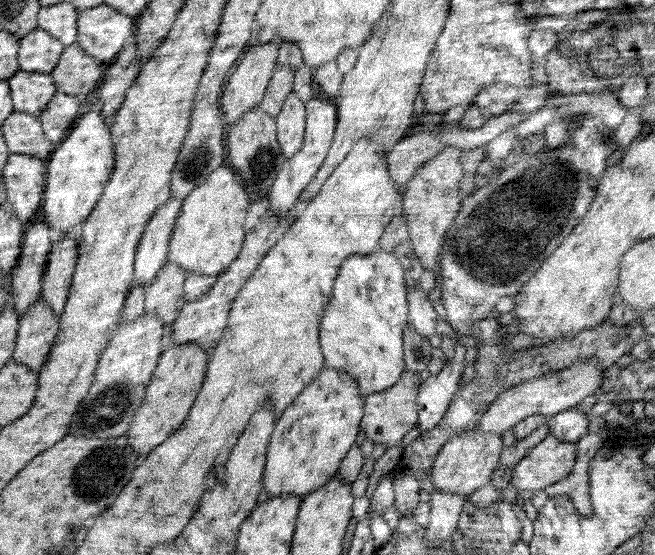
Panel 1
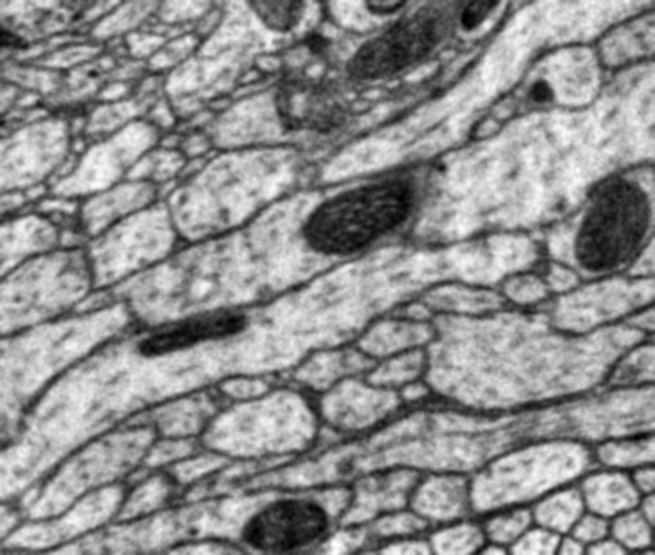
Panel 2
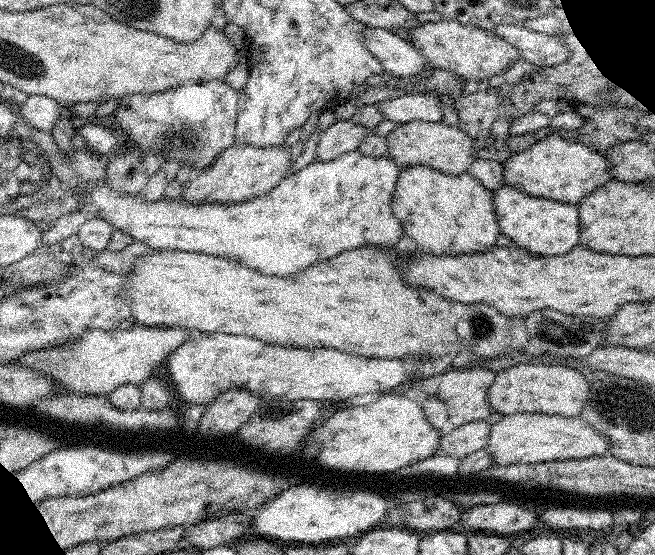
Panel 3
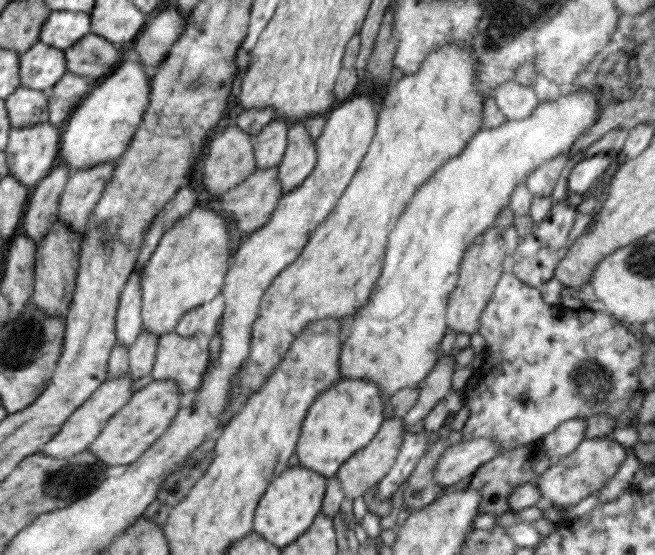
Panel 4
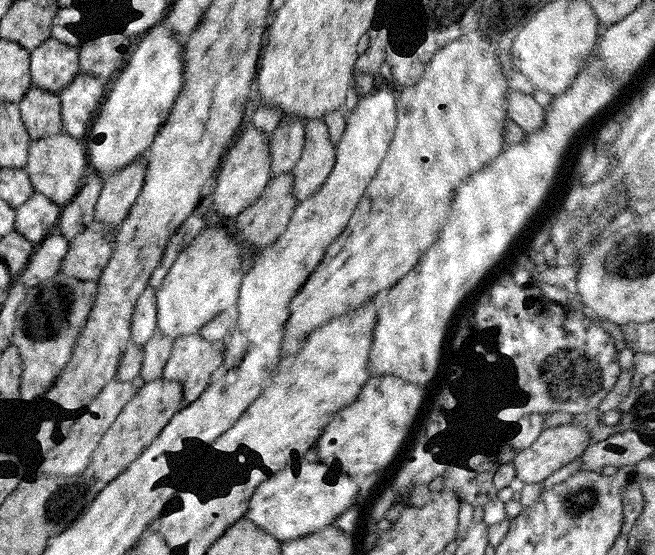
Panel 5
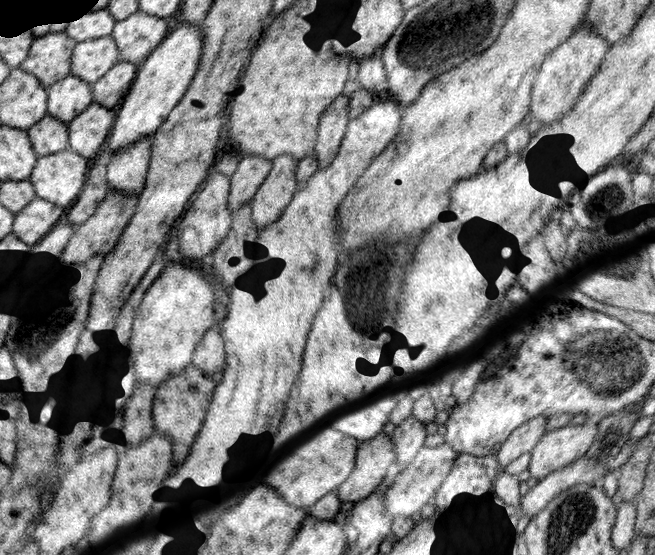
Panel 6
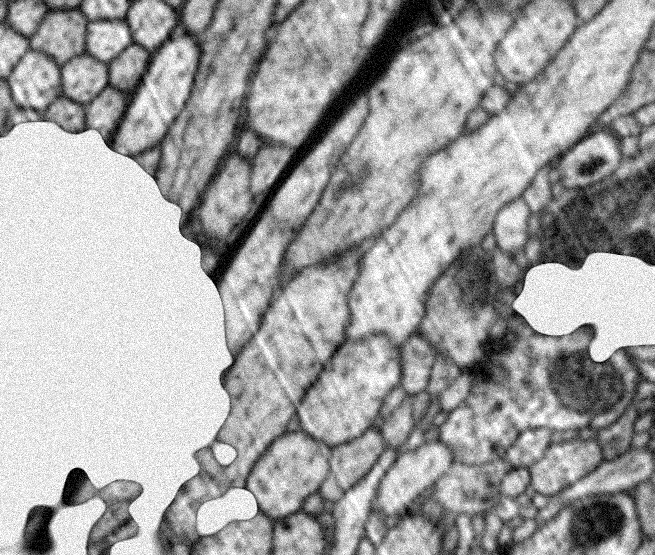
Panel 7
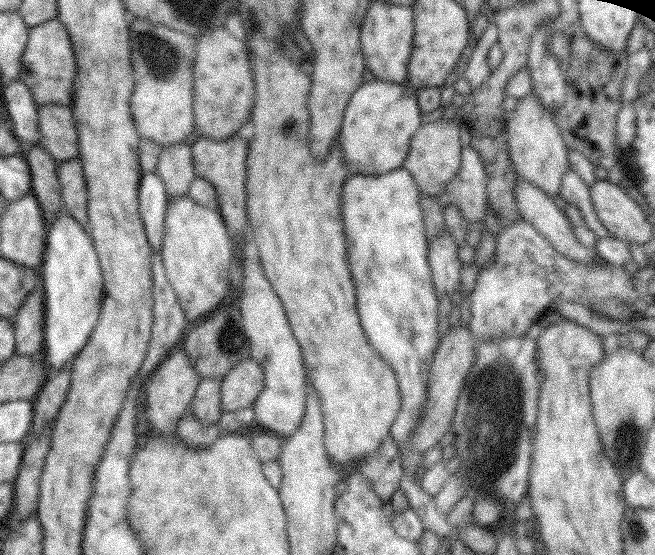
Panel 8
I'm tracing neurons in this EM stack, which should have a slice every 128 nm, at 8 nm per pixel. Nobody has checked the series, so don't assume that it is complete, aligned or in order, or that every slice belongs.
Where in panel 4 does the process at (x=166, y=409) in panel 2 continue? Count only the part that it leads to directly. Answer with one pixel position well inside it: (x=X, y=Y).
(x=185, y=360)

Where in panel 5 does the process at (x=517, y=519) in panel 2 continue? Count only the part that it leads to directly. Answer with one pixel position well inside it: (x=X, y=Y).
(x=101, y=57)

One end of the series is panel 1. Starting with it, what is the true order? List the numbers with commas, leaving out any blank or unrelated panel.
1, 8, 3, 4, 5, 7, 6, 2

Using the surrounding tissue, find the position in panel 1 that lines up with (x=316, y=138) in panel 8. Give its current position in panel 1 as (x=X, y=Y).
(x=277, y=383)

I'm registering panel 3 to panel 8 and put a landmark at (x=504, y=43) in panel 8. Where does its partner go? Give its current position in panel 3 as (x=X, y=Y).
(x=545, y=93)

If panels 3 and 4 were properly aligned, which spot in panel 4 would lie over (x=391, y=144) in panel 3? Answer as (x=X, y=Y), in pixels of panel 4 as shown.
(x=399, y=414)

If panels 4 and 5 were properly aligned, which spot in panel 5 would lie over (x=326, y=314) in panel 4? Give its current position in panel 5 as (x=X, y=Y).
(x=341, y=321)

